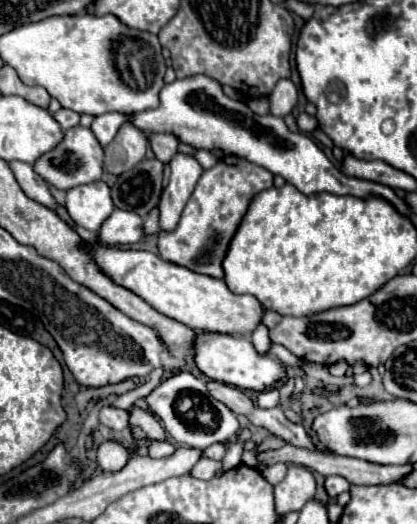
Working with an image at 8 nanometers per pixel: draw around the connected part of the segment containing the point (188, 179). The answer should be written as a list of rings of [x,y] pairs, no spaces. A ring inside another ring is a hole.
[[[177,152],[169,160],[169,168],[171,168],[169,184],[159,202],[161,230],[175,230],[179,214],[183,212],[183,206],[187,204],[187,198],[191,196],[191,190],[199,180],[199,174],[203,172],[201,164],[191,154],[181,152]]]

